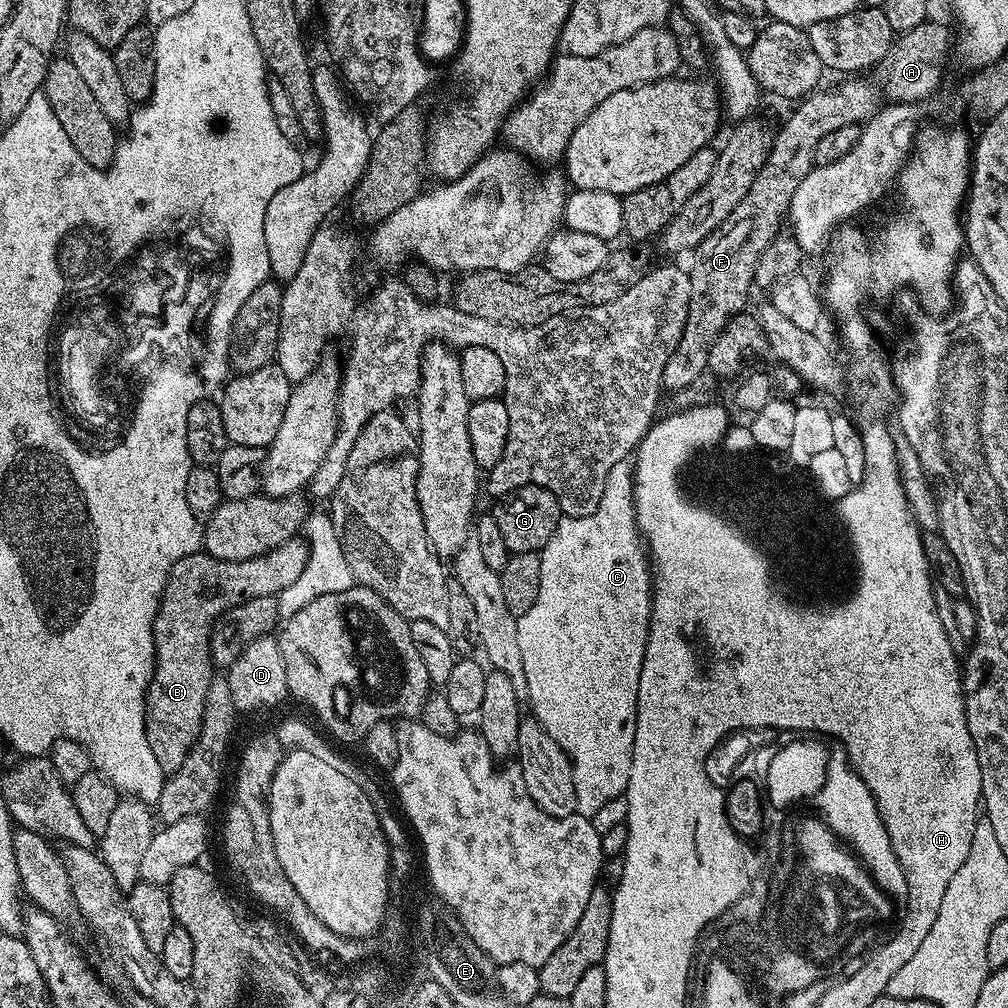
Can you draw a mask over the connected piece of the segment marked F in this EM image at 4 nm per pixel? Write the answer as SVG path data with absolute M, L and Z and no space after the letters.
M844 78L837 88L825 87L823 90L817 90L811 96L804 97L795 105L796 108L789 116L788 121L775 131L772 140L772 149L768 151L766 162L761 166L758 178L754 178L754 186L746 190L746 198L734 206L734 214L722 222L720 228L715 228L705 240L698 245L691 253L692 268L687 269L690 278L690 310L686 314L686 326L682 330L682 338L670 354L666 362L664 371L663 387L668 390L677 390L691 388L697 383L700 375L705 375L708 359L710 358L710 346L724 332L724 327L735 320L737 316L745 311L744 303L748 300L748 291L754 288L756 278L756 267L758 258L781 235L780 227L785 227L788 207L794 198L794 190L802 183L802 178L810 174L816 158L816 147L826 134L831 134L833 130L839 130L841 126L850 126L851 124L863 125L872 116L875 116L882 107L882 88L875 79L864 80L868 78Z

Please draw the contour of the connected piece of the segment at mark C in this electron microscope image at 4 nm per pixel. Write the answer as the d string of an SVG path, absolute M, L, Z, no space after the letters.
M631 459L617 462L610 474L606 474L606 486L602 490L602 502L598 502L598 510L594 514L586 514L586 518L574 518L564 516L559 526L554 530L550 542L538 553L540 559L540 584L535 585L537 597L534 598L534 606L527 608L517 619L519 652L522 653L522 670L526 674L526 686L528 687L527 701L532 704L535 713L535 721L543 728L547 737L557 740L561 748L568 744L568 728L576 728L576 738L588 738L590 728L604 728L606 734L612 734L616 730L636 728L636 707L638 706L638 686L642 674L642 662L646 654L646 642L648 641L648 627L652 621L652 586L653 573L650 571L650 557L646 551L645 541L640 534L640 528L636 524L636 507L634 506L634 464Z

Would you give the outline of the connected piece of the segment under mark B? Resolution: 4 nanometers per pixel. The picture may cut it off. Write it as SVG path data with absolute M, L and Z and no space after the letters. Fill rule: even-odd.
M293 538L258 558L246 558L242 562L219 560L203 550L174 562L152 627L156 668L144 694L146 742L150 742L150 750L165 774L177 772L200 740L207 690L214 677L210 645L216 620L240 603L272 598L286 590L302 574L307 561L307 543Z

